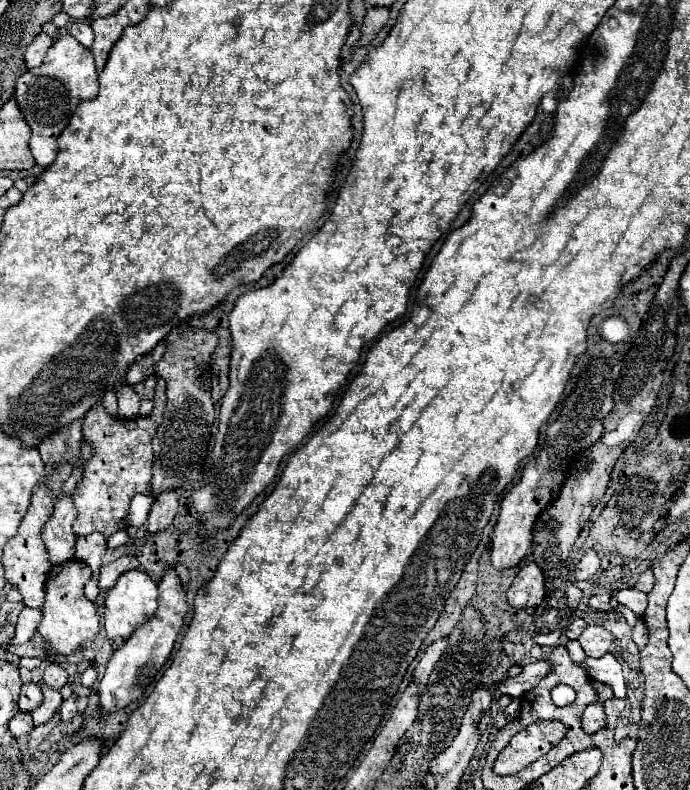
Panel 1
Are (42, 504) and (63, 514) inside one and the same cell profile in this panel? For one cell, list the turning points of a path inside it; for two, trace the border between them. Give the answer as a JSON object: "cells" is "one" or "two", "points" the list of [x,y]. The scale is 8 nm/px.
{"cells":"two","points":[[53,565],[48,558],[48,553],[41,537],[41,531],[44,529],[46,522],[51,518],[55,499]]}

